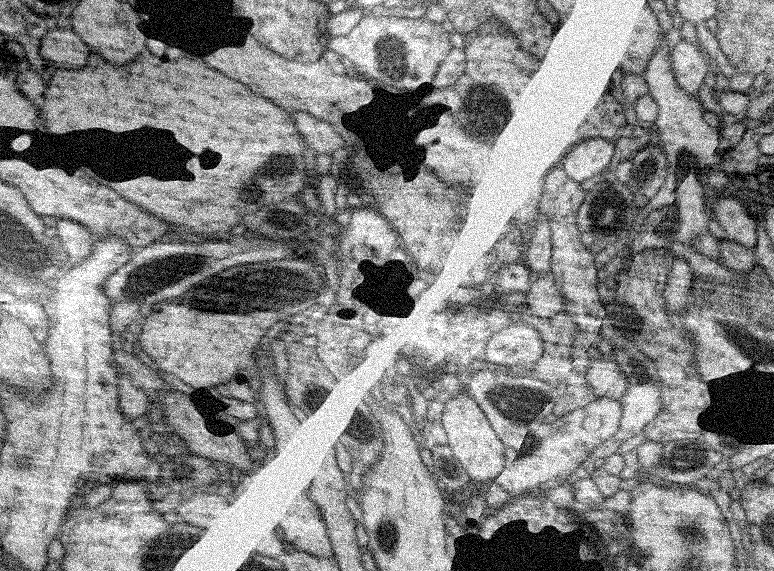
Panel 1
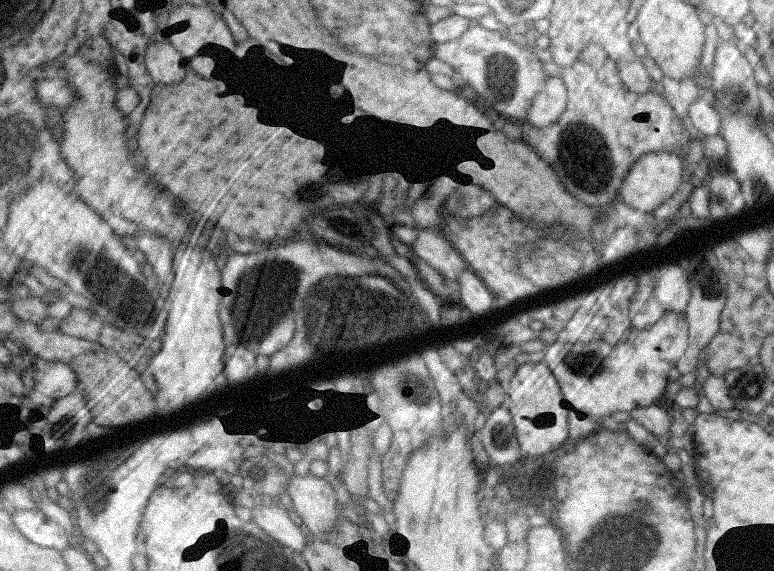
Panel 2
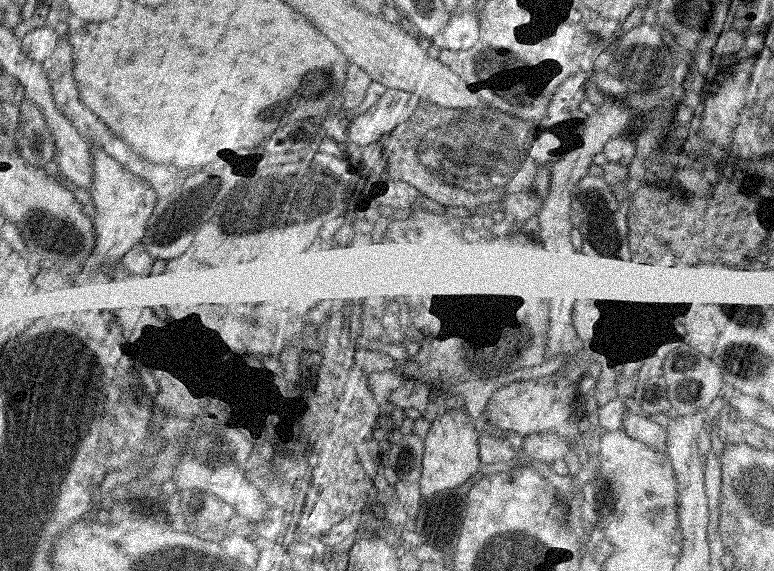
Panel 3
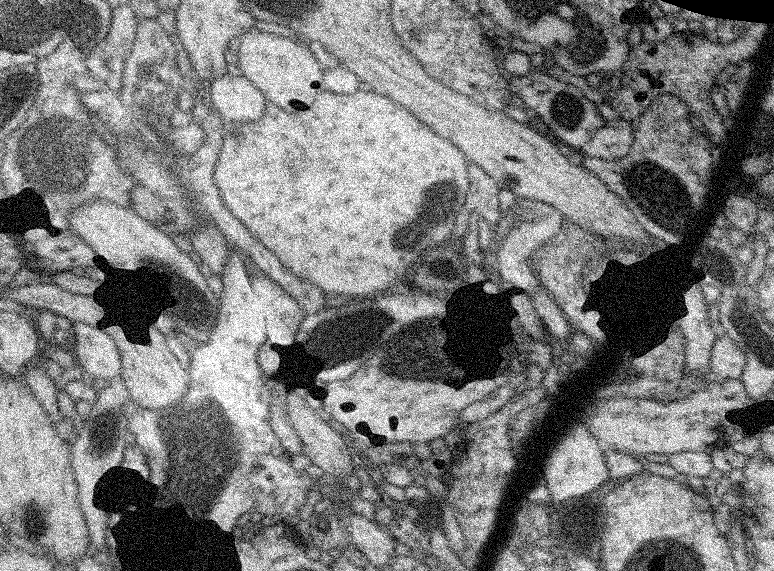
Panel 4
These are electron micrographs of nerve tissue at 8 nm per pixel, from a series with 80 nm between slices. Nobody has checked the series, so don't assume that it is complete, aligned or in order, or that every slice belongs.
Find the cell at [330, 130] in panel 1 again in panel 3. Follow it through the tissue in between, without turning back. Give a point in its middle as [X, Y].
[356, 81]

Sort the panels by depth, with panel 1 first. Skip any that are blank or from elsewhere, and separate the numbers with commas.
1, 2, 4, 3

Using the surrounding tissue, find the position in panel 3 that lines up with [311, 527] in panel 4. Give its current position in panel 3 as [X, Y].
[180, 500]

